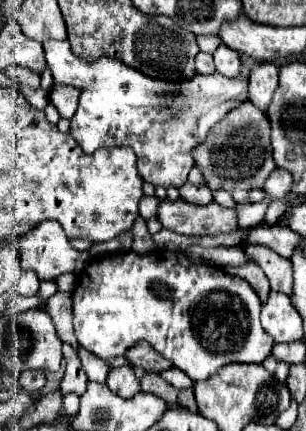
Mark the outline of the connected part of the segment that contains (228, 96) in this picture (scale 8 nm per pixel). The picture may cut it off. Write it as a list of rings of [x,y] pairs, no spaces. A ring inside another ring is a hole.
[[[46,40],[42,42],[44,54],[46,54],[46,66],[50,68],[56,84],[68,84],[82,90],[80,106],[74,118],[70,120],[70,134],[72,138],[86,150],[86,154],[92,154],[94,150],[102,146],[130,146],[138,156],[138,170],[146,182],[152,186],[174,186],[180,188],[188,172],[194,164],[192,150],[198,142],[202,142],[208,136],[208,130],[220,122],[234,106],[238,106],[242,100],[248,98],[248,78],[226,78],[222,74],[210,74],[210,76],[196,76],[186,82],[166,82],[166,80],[154,80],[144,74],[140,74],[134,68],[128,68],[116,58],[100,58],[98,62],[86,62],[82,58],[76,58],[70,50],[68,40]]]

